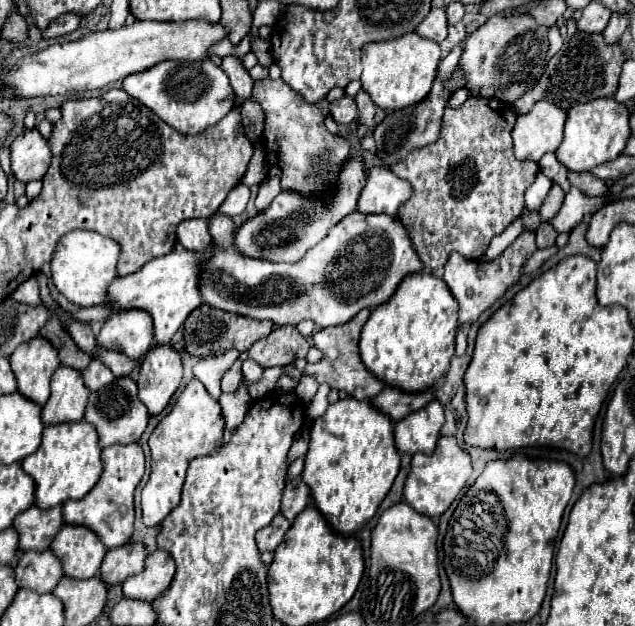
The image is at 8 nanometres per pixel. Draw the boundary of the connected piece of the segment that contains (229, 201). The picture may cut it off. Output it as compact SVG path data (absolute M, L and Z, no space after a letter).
M239 184L233 192L229 192L225 202L219 206L217 214L225 214L225 216L233 218L245 210L247 200L249 200L249 188L245 184Z

